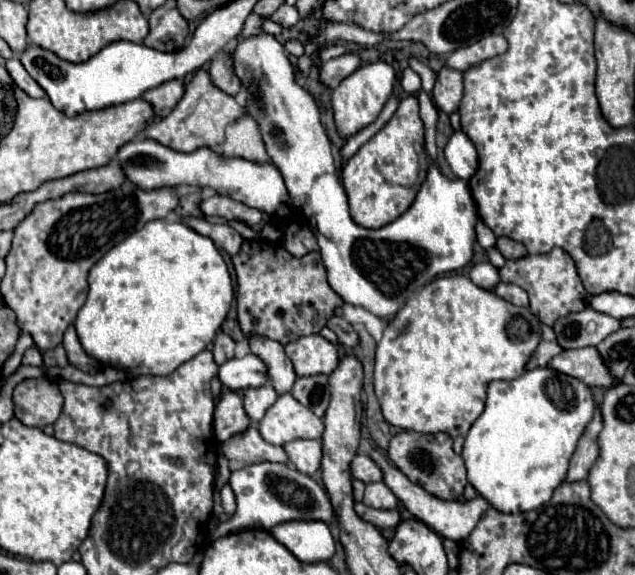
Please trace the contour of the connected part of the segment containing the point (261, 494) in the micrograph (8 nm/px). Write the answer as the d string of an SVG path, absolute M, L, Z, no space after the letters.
M251 464L241 470L235 470L229 480L235 498L237 498L237 512L229 518L229 522L219 524L209 538L215 540L219 536L231 534L235 530L245 528L259 528L259 530L271 530L273 526L281 522L293 522L293 520L317 520L317 522L333 522L335 510L331 506L331 500L313 478L301 474L299 470L285 466L285 464Z

